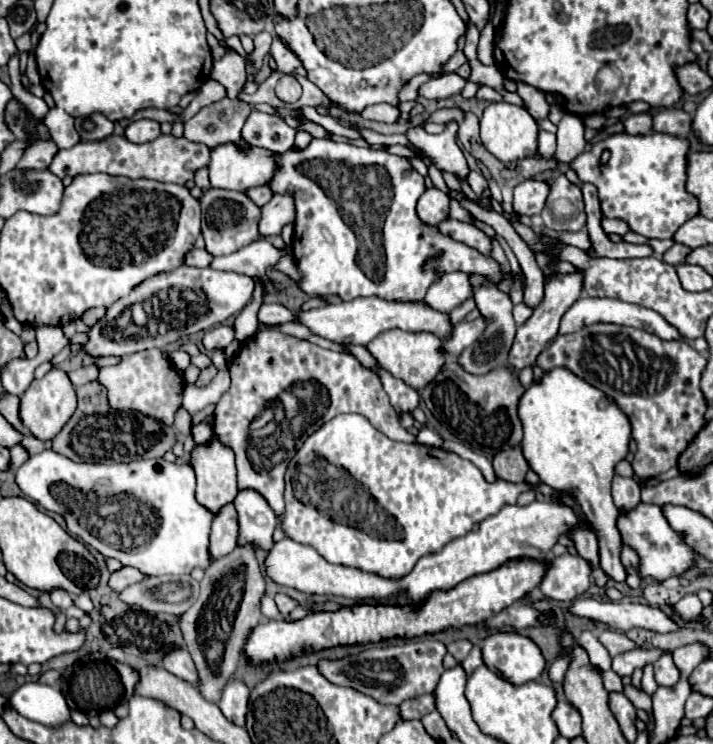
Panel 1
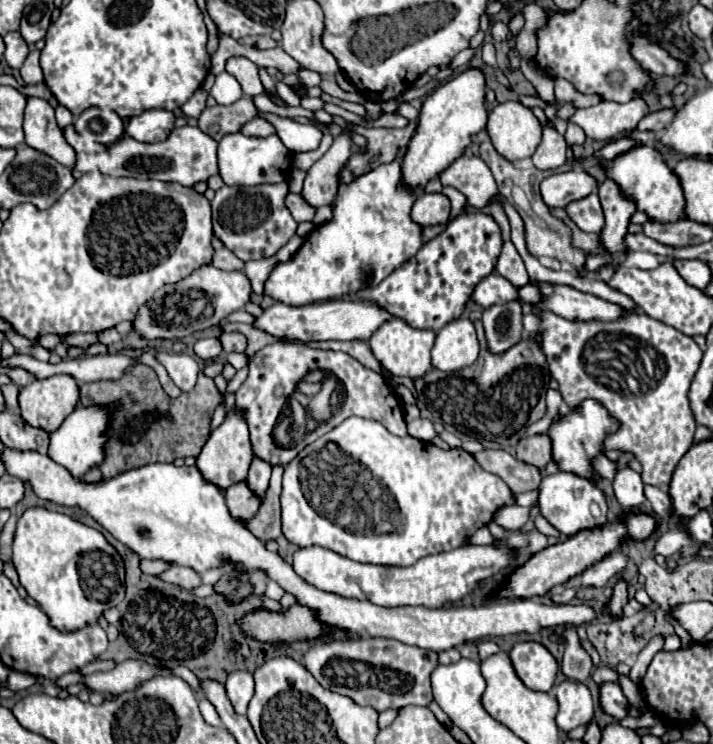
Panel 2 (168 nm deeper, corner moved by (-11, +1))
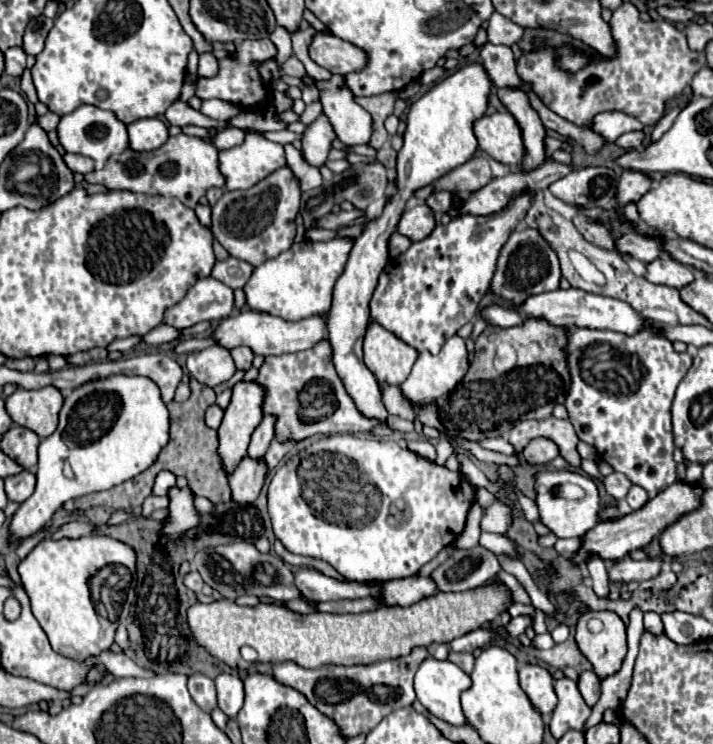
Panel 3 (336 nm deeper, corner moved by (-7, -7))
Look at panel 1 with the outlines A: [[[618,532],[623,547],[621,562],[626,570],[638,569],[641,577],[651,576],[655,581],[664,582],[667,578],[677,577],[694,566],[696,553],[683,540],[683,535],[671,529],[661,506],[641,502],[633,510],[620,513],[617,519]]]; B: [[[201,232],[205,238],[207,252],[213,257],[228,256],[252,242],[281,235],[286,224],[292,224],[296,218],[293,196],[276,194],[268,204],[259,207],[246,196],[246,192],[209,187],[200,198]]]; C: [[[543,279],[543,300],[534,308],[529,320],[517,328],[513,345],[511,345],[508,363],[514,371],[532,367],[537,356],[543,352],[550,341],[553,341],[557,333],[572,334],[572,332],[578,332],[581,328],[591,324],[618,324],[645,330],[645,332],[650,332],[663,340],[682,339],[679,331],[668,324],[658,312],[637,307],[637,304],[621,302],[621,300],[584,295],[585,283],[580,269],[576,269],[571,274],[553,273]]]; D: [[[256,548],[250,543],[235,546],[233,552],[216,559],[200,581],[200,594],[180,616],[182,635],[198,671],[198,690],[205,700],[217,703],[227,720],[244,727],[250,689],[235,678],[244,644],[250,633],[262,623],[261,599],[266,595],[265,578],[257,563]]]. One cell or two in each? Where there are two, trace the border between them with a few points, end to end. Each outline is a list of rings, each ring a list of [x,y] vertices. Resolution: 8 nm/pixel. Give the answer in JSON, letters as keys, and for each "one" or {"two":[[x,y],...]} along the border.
{"A":{"two":[[624,545],[628,544],[639,556],[638,568]]},"B":{"two":[[262,207],[260,219],[257,222],[257,230],[264,237]]},"C":{"two":[[583,295],[560,317],[558,332]]},"D":{"two":[[234,678],[232,677],[223,687],[217,703]]}}

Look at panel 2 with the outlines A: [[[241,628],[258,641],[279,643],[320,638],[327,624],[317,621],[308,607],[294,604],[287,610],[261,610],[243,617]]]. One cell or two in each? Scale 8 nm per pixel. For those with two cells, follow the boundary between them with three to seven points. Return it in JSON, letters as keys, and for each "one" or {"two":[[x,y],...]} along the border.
{"A":"one"}

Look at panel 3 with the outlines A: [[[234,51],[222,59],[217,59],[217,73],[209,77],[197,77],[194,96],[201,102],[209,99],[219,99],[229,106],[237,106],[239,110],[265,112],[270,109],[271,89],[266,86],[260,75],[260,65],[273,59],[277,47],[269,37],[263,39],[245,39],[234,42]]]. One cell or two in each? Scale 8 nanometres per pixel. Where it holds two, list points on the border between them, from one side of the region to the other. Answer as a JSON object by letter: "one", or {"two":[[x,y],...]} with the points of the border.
{"A":"one"}

